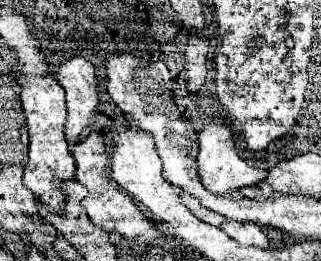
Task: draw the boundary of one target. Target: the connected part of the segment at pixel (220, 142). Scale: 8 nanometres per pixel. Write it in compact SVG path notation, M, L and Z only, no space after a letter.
M209 125L199 133L199 155L197 155L197 171L201 177L201 183L205 185L207 191L221 195L221 197L231 197L235 191L241 191L243 187L257 185L267 177L267 171L263 169L253 169L249 167L235 151L235 145L231 143L231 131L225 125Z

